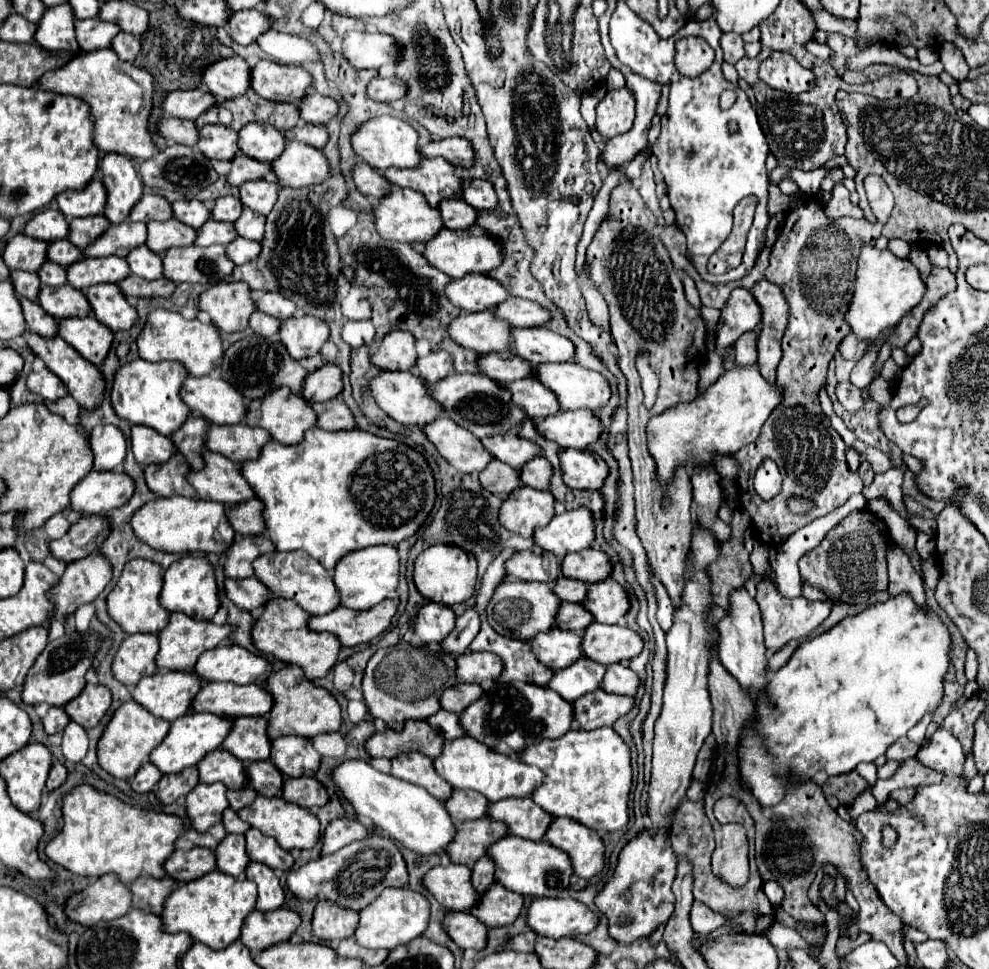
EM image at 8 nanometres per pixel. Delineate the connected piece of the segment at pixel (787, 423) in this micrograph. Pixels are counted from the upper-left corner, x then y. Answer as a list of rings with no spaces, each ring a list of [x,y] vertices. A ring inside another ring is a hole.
[[[813,196],[795,210],[789,210],[779,238],[773,244],[765,278],[777,284],[789,302],[789,326],[783,336],[783,358],[777,366],[777,380],[785,388],[785,398],[763,424],[759,438],[735,454],[741,464],[739,502],[749,512],[757,536],[767,544],[785,542],[795,530],[829,514],[863,488],[861,476],[847,466],[847,446],[843,438],[821,410],[819,390],[827,384],[827,368],[839,342],[851,332],[843,314],[847,312],[847,302],[851,302],[855,288],[859,250],[869,244],[875,246],[883,222],[885,218],[877,224],[849,218],[847,226],[837,226],[823,214],[823,204]],[[765,458],[771,458],[783,476],[781,492],[769,502],[761,500],[753,488],[755,472]],[[791,494],[815,500],[815,508],[801,516],[791,514],[785,506],[785,498]]]

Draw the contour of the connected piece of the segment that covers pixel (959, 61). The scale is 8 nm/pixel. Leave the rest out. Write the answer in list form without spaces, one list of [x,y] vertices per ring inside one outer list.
[[[943,42],[943,46],[939,48],[939,54],[941,54],[941,62],[945,66],[945,72],[949,72],[957,82],[961,82],[961,80],[967,78],[969,66],[967,66],[961,50],[955,44]]]

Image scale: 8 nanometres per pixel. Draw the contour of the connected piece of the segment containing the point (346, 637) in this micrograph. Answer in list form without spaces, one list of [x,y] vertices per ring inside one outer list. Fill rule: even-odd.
[[[391,596],[369,610],[347,610],[345,606],[335,608],[323,616],[311,616],[309,628],[315,632],[337,634],[343,646],[357,646],[375,640],[389,630],[393,616],[397,614],[399,598]]]

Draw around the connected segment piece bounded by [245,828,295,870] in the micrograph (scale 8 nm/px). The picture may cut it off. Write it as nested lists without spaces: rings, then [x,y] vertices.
[[[249,828],[245,838],[247,838],[247,854],[253,862],[263,862],[273,870],[291,870],[291,866],[295,864],[295,858],[287,850],[283,850],[275,842],[275,838],[263,836],[255,828]]]

